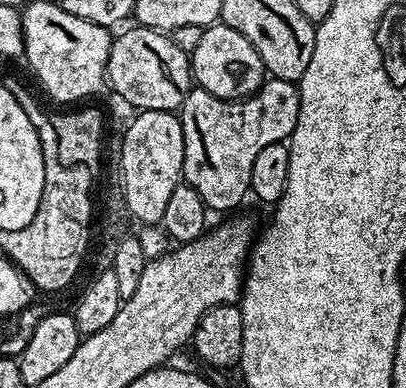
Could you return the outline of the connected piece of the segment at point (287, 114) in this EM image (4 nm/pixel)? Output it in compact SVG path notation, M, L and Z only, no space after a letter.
M270 77L251 97L240 101L220 99L194 87L184 99L180 118L184 135L181 180L196 187L207 210L222 213L234 209L250 193L252 163L268 143L283 143L292 135L300 115L298 86L292 81Z

